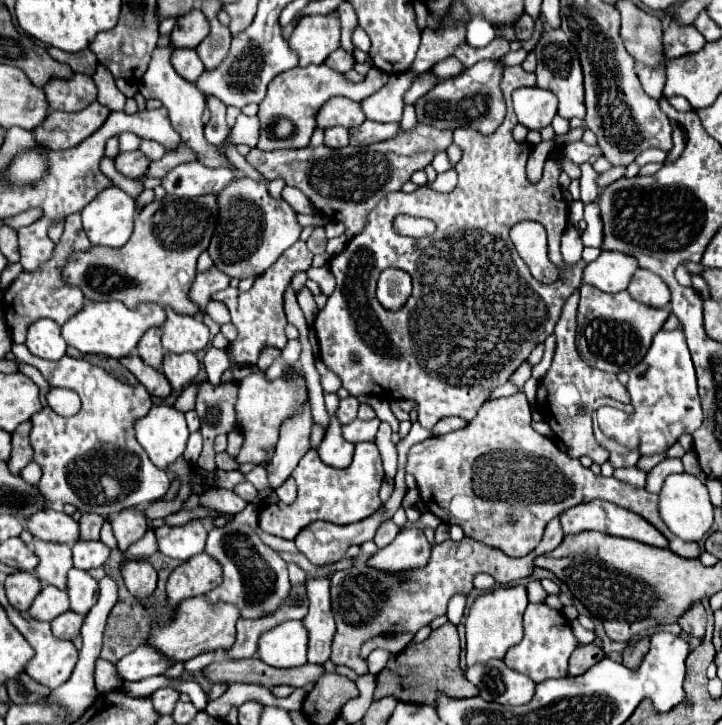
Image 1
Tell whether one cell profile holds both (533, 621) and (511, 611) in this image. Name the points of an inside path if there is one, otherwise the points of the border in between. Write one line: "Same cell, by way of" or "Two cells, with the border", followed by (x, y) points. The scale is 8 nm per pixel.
Two cells, with the border (503, 660), (507, 651), (522, 641), (524, 635), (523, 617), (530, 602)

